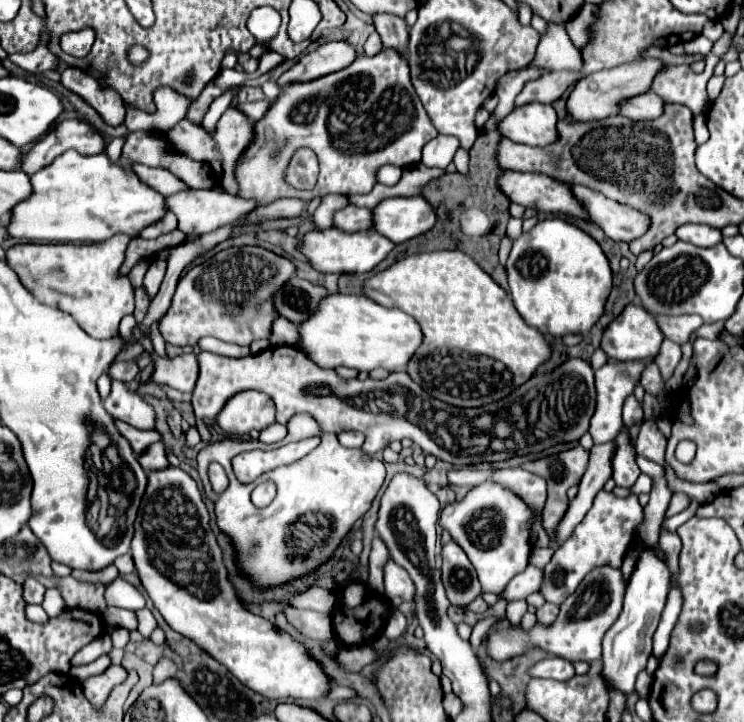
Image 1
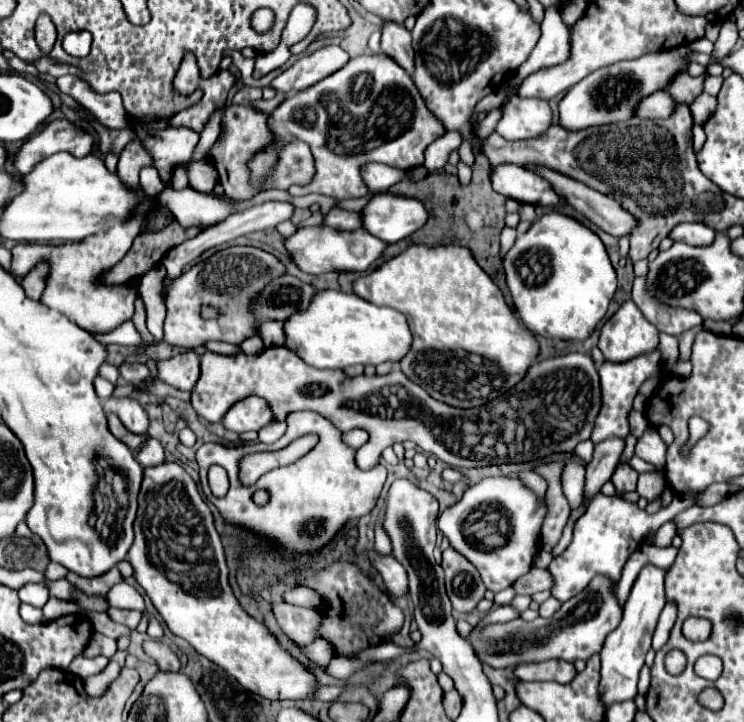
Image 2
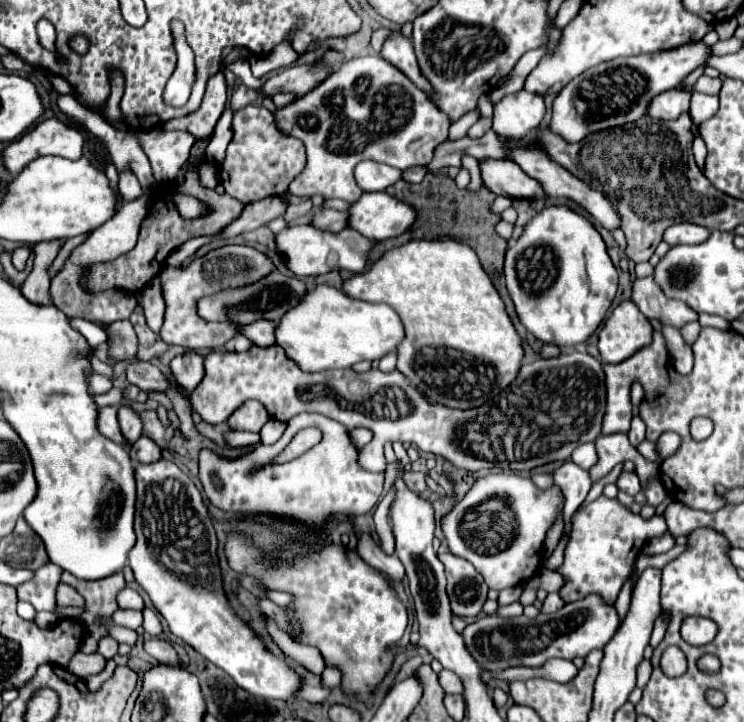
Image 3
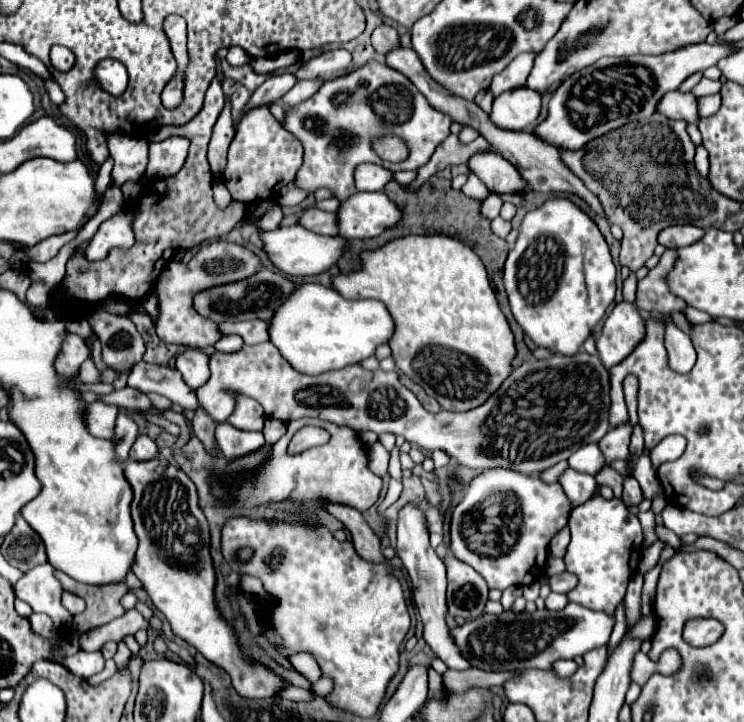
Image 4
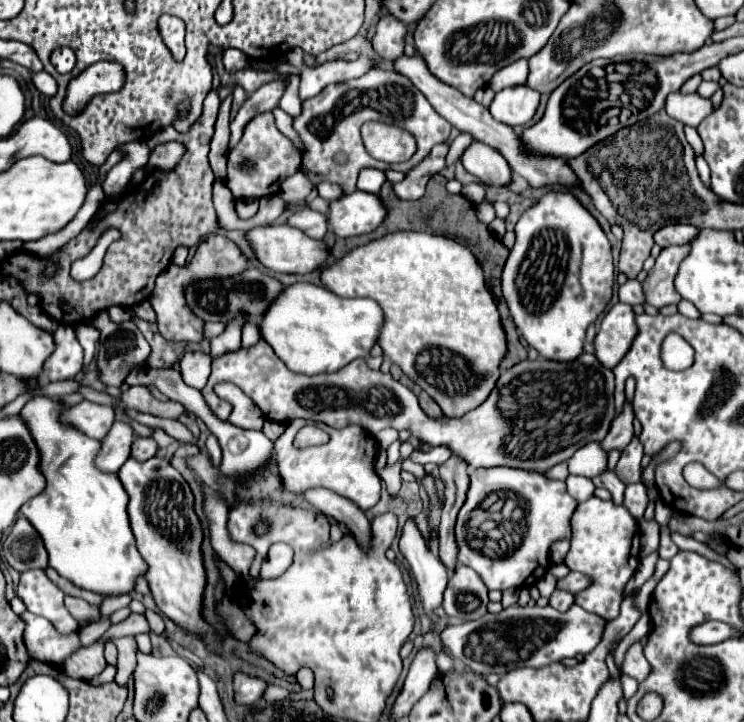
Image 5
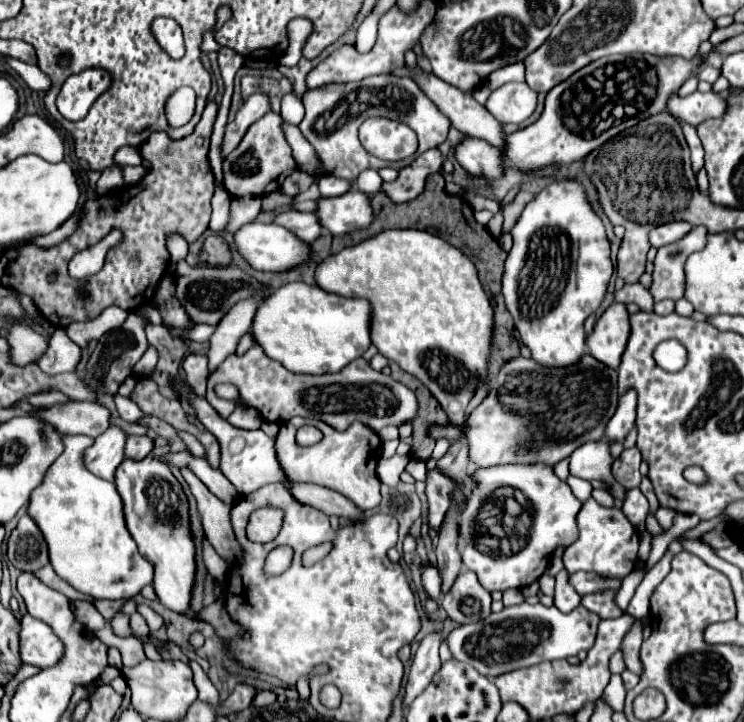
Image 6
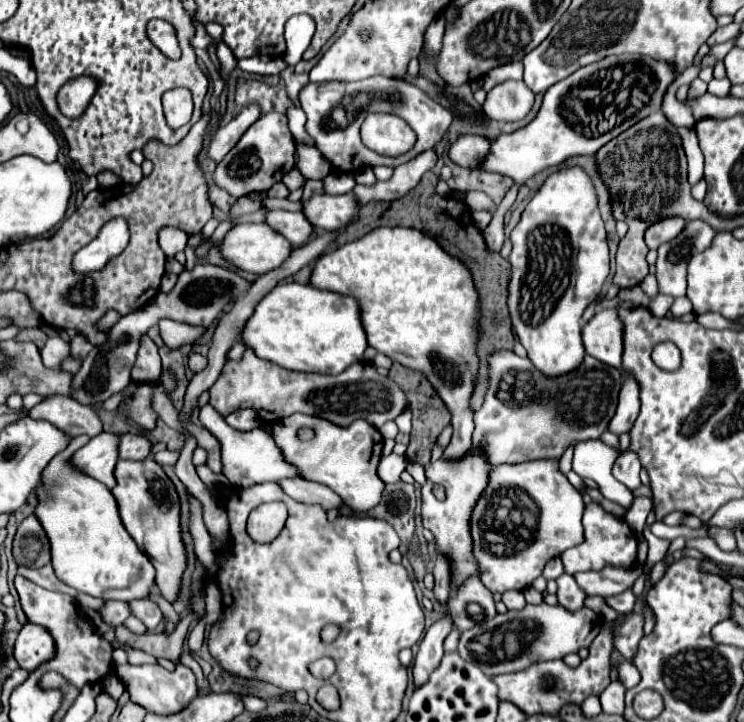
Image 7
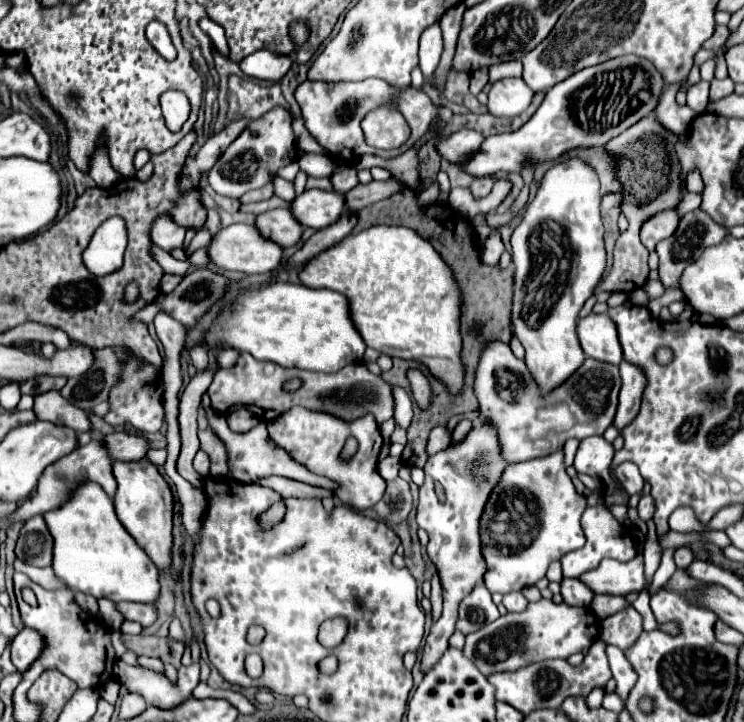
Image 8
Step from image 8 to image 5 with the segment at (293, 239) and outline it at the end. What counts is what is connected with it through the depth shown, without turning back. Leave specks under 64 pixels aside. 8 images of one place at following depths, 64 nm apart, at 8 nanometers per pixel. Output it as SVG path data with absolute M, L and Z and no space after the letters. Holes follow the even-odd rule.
M308 206L294 212L288 218L288 224L304 230L310 238L324 238L326 232L328 232L328 216L316 212L316 210L308 208Z

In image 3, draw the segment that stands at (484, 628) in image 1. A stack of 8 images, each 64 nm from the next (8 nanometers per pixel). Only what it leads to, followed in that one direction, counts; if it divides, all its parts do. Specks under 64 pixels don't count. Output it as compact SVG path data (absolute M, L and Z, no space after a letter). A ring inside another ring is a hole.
M514 602L507 606L500 606L498 615L503 618L512 618L523 614L523 606L519 602Z

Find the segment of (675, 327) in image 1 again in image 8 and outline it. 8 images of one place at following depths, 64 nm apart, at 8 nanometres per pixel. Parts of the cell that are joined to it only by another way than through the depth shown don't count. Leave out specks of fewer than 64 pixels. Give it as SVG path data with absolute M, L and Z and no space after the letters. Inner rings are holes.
M696 210L696 212L688 212L686 216L682 216L680 226L676 230L674 236L662 240L656 246L656 252L660 256L660 266L658 266L658 274L660 274L660 282L664 284L664 288L680 288L680 276L684 272L684 268L688 266L688 262L692 262L692 258L700 256L708 246L718 244L724 236L728 234L728 230L720 224L716 224L704 210Z

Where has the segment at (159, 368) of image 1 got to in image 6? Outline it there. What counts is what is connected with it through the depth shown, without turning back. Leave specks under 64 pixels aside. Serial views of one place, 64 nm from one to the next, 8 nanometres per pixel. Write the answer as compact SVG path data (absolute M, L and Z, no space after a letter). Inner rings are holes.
M188 354L182 362L184 368L184 380L188 382L188 386L205 397L206 395L206 378L208 378L208 358L206 356L198 356L198 354Z

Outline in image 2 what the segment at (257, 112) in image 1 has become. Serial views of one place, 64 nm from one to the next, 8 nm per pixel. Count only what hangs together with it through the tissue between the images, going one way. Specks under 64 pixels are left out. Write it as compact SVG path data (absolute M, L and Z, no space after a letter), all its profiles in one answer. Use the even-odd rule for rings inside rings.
M278 92L278 94L276 94L276 98L272 98L272 100L261 99L259 101L253 102L252 105L256 109L269 115L278 107L278 104L280 104L280 100L282 100L282 94Z

